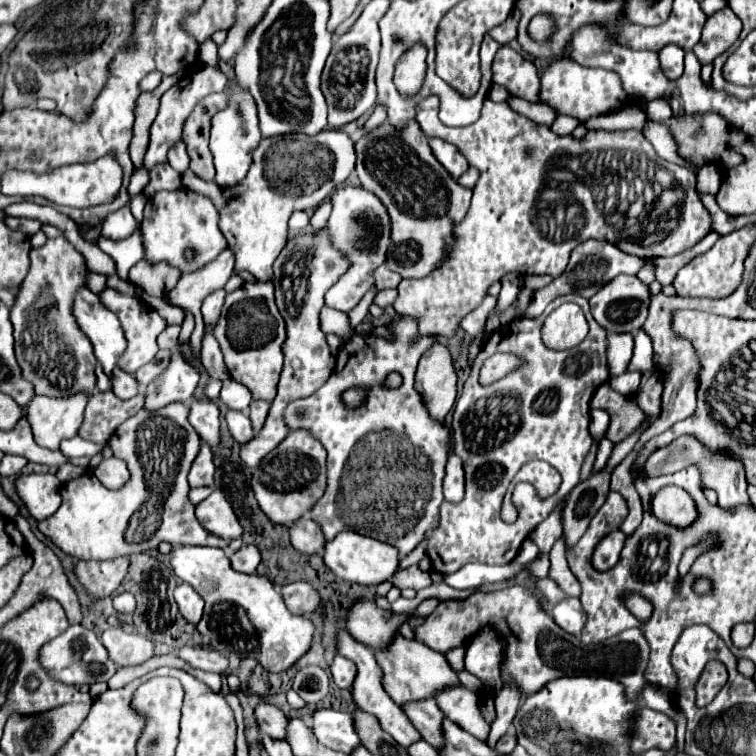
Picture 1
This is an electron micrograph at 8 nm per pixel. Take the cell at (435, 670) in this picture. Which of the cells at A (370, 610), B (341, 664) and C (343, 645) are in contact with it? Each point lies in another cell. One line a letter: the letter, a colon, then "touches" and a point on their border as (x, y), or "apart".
A: touches (388, 642)
B: apart
C: touches (380, 679)

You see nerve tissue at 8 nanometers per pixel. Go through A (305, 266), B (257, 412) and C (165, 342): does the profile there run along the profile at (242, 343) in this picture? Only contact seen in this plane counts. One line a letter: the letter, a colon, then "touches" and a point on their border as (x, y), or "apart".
A: touches (285, 339)
B: touches (261, 400)
C: apart

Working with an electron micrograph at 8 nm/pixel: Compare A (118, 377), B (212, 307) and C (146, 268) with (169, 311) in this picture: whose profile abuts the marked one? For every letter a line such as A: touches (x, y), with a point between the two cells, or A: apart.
A: apart
B: apart
C: touches (152, 296)

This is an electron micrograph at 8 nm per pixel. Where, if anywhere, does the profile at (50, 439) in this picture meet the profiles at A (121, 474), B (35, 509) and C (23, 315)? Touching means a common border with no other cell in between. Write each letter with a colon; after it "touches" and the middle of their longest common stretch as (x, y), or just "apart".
A: apart
B: apart
C: touches (61, 395)

